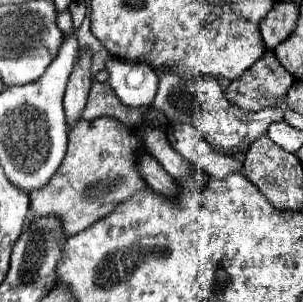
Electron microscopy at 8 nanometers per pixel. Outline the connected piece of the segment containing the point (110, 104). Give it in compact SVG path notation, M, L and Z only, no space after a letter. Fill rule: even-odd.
M93 83L89 91L87 105L83 109L83 119L95 119L95 117L115 117L127 127L137 127L141 123L141 111L133 111L131 107L125 107L117 95L113 95L113 89L107 83Z

